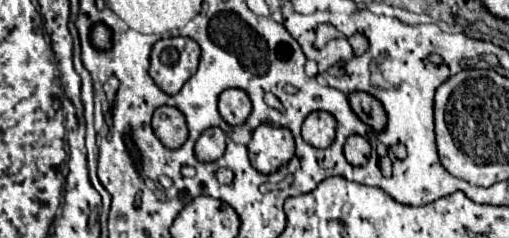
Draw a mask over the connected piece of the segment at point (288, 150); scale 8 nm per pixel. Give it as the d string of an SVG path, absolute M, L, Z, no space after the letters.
M261 125L253 131L253 139L247 149L251 165L259 173L275 173L295 155L295 141L289 129Z

